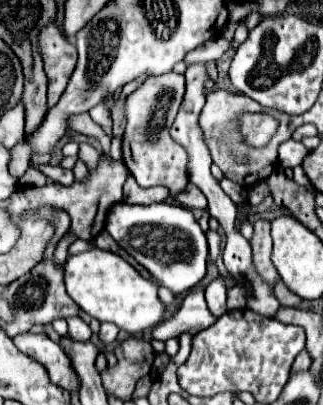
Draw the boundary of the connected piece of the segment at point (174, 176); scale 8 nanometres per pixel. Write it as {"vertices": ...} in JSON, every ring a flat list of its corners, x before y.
{"vertices":[[167,72,147,78,133,94,127,96,127,128,123,134,123,162,141,186,167,186,171,198,179,194,187,182,187,152,169,136,169,128,177,116,185,94,185,76]]}

